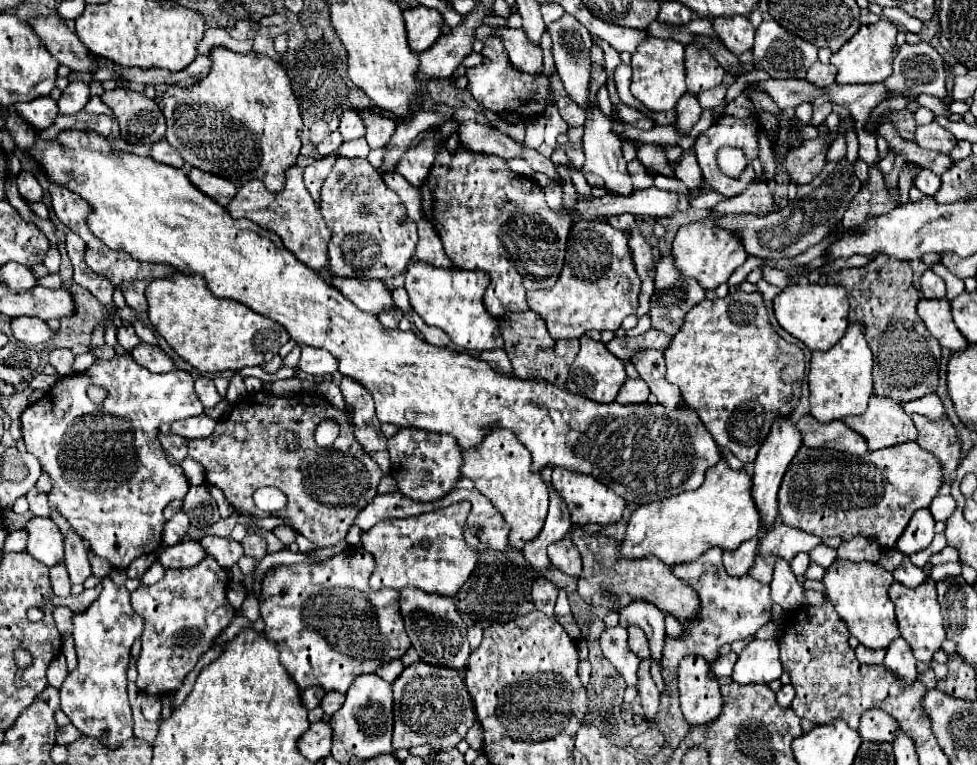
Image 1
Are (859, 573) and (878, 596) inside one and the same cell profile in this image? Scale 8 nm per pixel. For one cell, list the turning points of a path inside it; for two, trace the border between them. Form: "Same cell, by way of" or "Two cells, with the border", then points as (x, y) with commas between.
Same cell, by way of (874, 600)

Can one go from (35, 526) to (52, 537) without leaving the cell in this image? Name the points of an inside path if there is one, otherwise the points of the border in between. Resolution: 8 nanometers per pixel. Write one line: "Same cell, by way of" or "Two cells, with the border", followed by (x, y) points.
Same cell, by way of (42, 533)

